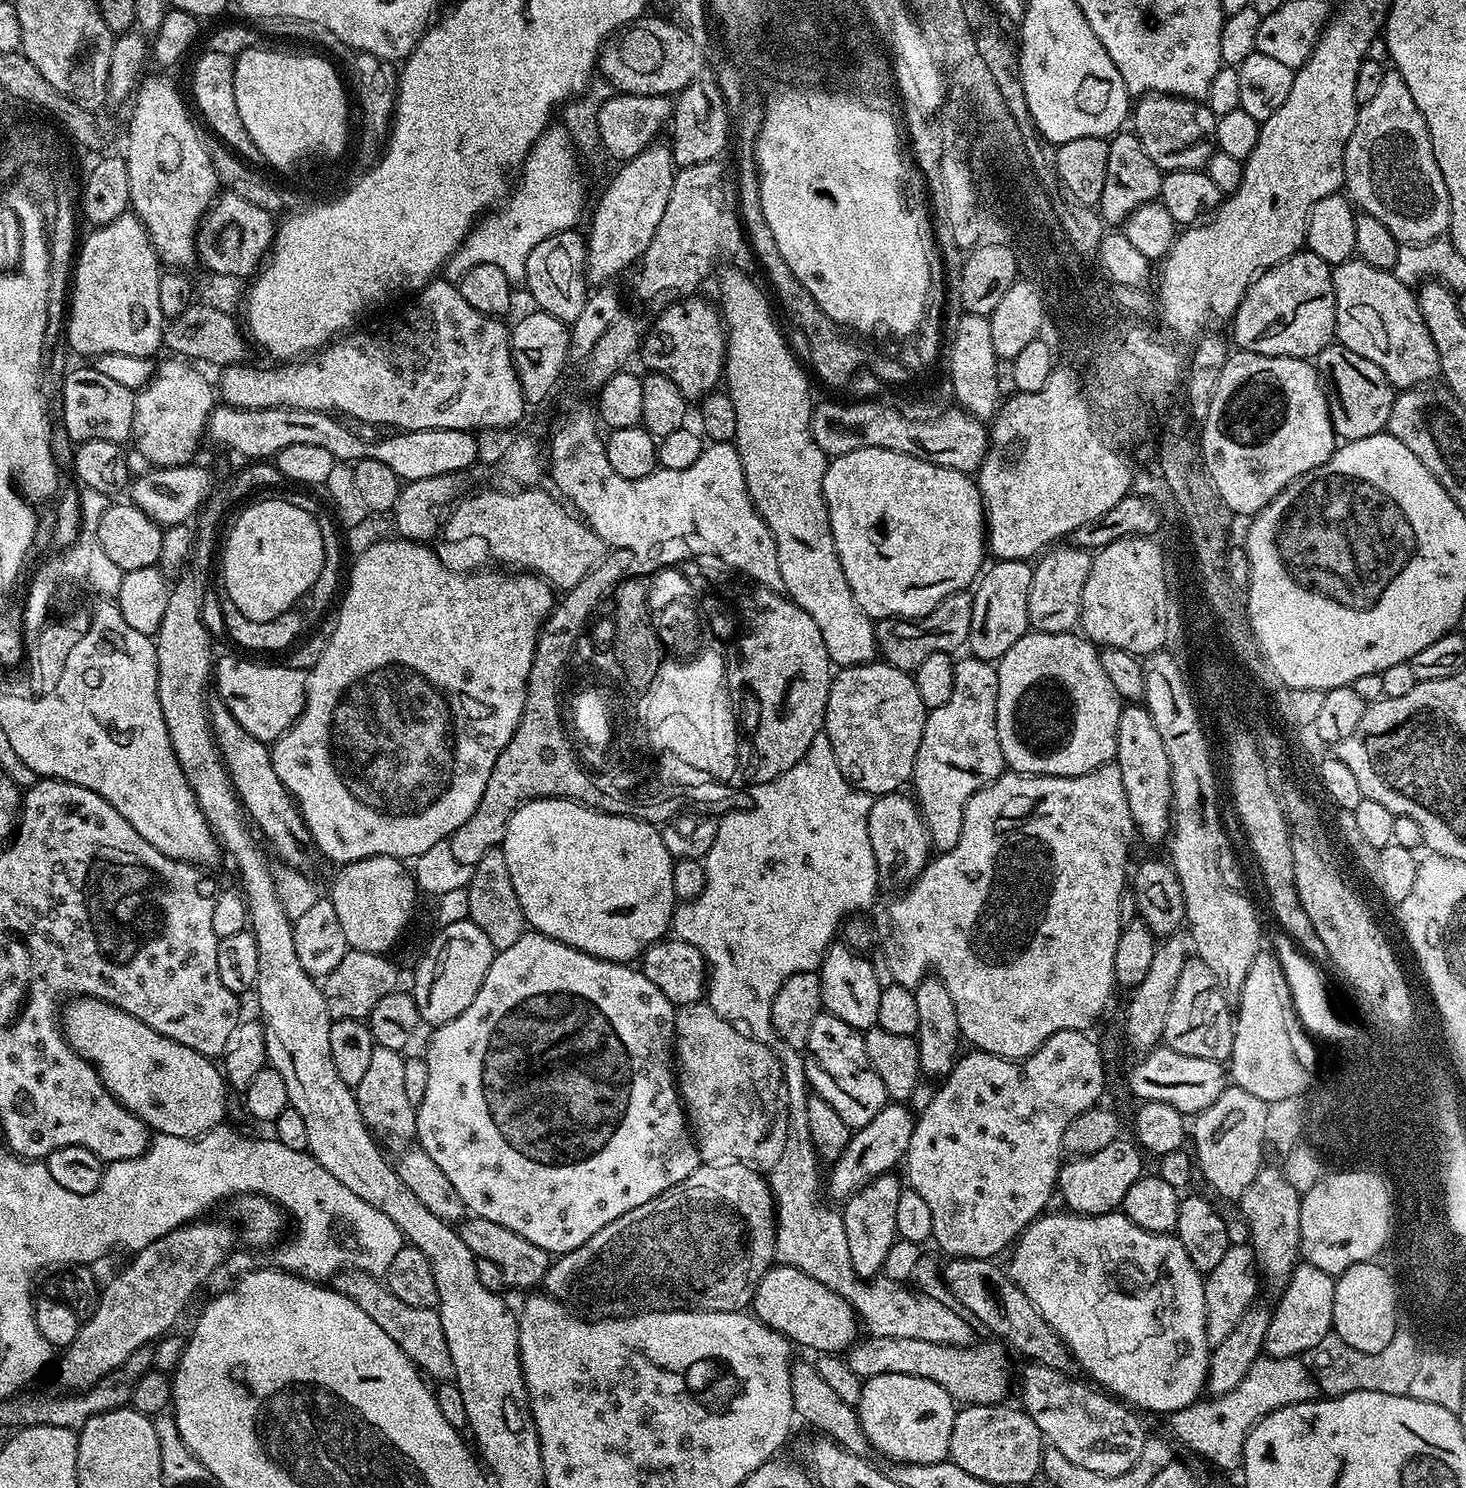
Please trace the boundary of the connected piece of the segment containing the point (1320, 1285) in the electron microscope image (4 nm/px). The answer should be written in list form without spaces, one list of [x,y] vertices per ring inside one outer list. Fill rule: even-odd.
[[[1307,1262],[1297,1263],[1287,1284],[1283,1285],[1280,1301],[1272,1308],[1270,1326],[1266,1330],[1264,1352],[1270,1356],[1303,1357],[1306,1350],[1318,1346],[1332,1332],[1334,1290],[1336,1282],[1326,1270]]]

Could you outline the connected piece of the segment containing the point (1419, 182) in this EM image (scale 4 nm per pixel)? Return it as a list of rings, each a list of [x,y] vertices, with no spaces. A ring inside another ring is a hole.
[[[1385,71],[1376,97],[1359,105],[1356,125],[1344,147],[1343,187],[1351,203],[1363,215],[1378,218],[1401,245],[1439,240],[1449,231],[1450,198],[1434,158],[1430,130],[1398,71]]]

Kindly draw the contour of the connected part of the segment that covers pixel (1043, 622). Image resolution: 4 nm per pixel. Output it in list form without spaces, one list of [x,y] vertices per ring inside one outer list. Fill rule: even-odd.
[[[1079,546],[1071,547],[1045,551],[1035,561],[1028,599],[1028,623],[1035,631],[1071,632],[1079,625],[1082,588],[1086,578],[1090,578],[1093,553]]]

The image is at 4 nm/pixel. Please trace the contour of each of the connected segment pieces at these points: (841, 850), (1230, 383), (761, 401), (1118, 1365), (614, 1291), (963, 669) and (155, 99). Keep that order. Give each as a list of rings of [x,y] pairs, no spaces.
[[[822,730],[812,739],[810,750],[806,750],[804,757],[794,766],[790,766],[786,774],[765,784],[755,785],[750,795],[756,803],[752,809],[727,812],[719,817],[718,834],[714,838],[714,846],[710,846],[707,856],[702,861],[706,870],[706,886],[696,900],[677,903],[676,911],[672,914],[671,931],[675,939],[685,940],[690,942],[690,946],[698,948],[710,965],[706,981],[706,1002],[710,1007],[724,1019],[732,1021],[737,1026],[743,1026],[756,1039],[772,1042],[777,1039],[776,1031],[772,1028],[774,998],[782,982],[786,982],[790,974],[816,972],[819,969],[820,963],[824,961],[824,953],[837,939],[845,919],[853,914],[863,913],[865,911],[863,908],[868,908],[875,902],[876,887],[881,887],[882,881],[874,858],[874,850],[870,846],[870,830],[868,829],[868,811],[874,798],[868,792],[855,788],[844,777],[842,770],[838,770],[838,758],[834,758],[834,746],[830,746],[827,732]]]
[[[1236,350],[1229,355],[1225,365],[1222,366],[1216,389],[1214,389],[1210,398],[1209,413],[1202,420],[1204,429],[1198,432],[1198,440],[1202,445],[1202,460],[1206,465],[1206,471],[1212,478],[1212,483],[1220,492],[1220,497],[1226,502],[1229,513],[1244,516],[1243,518],[1251,518],[1265,508],[1282,489],[1290,483],[1291,480],[1297,480],[1299,476],[1304,476],[1308,472],[1312,472],[1318,466],[1322,466],[1331,458],[1332,453],[1338,447],[1338,437],[1336,431],[1332,428],[1332,416],[1328,412],[1328,398],[1326,395],[1325,385],[1320,379],[1320,373],[1307,359],[1298,356],[1267,356],[1266,354],[1258,354],[1257,352],[1245,352]]]
[[[724,268],[719,269],[720,272],[720,300],[718,299],[718,308],[722,313],[724,327],[726,329],[726,355],[724,358],[724,374],[722,377],[723,383],[726,385],[726,391],[730,402],[734,402],[734,414],[738,414],[738,430],[736,431],[736,439],[734,441],[737,452],[741,456],[742,470],[745,472],[746,486],[748,493],[752,499],[752,504],[758,510],[760,517],[766,522],[766,526],[770,530],[770,534],[776,543],[778,550],[778,570],[782,570],[782,582],[784,583],[784,592],[788,599],[793,600],[798,606],[802,606],[802,610],[806,610],[806,614],[810,614],[810,618],[814,618],[814,623],[818,625],[818,630],[822,630],[822,642],[826,642],[826,654],[832,660],[833,665],[840,668],[849,668],[850,666],[858,666],[859,664],[870,664],[877,659],[878,649],[876,647],[876,626],[873,617],[867,616],[862,610],[862,606],[858,606],[858,602],[854,598],[854,594],[850,590],[850,582],[846,582],[846,574],[840,565],[838,558],[838,550],[834,542],[834,534],[830,526],[830,518],[828,517],[828,507],[824,501],[824,475],[830,463],[829,457],[825,456],[824,452],[818,446],[818,442],[814,442],[812,437],[812,409],[814,407],[814,399],[812,400],[812,392],[808,389],[808,376],[804,373],[802,365],[796,361],[794,353],[788,349],[788,344],[784,341],[784,336],[780,333],[780,328],[776,325],[776,320],[772,317],[772,308],[768,305],[768,300],[764,297],[764,292],[743,272],[740,268]]]
[[[1068,1210],[1063,1211],[1056,1212],[1053,1216],[1041,1215],[1020,1233],[1011,1249],[1012,1261],[1006,1264],[1008,1278],[1020,1287],[1022,1294],[1026,1294],[1030,1302],[1034,1302],[1034,1306],[1038,1306],[1038,1314],[1042,1314],[1042,1318],[1046,1318],[1046,1322],[1050,1322],[1052,1329],[1060,1335],[1062,1342],[1072,1352],[1077,1365],[1081,1369],[1085,1368],[1093,1376],[1091,1379],[1105,1393],[1119,1398],[1133,1409],[1145,1408],[1148,1412],[1165,1412],[1165,1414],[1177,1412],[1197,1403],[1201,1399],[1200,1391],[1201,1394],[1205,1391],[1208,1382],[1210,1345],[1206,1334],[1204,1276],[1194,1266],[1194,1262],[1190,1262],[1186,1246],[1182,1246],[1182,1242],[1174,1234],[1142,1230],[1142,1226],[1130,1222],[1130,1218],[1120,1210],[1107,1212],[1101,1216],[1081,1216]]]
[[[701,1163],[700,1167],[694,1170],[694,1174],[690,1174],[682,1182],[670,1186],[670,1190],[650,1198],[650,1202],[642,1202],[642,1206],[634,1206],[634,1210],[622,1214],[622,1218],[614,1218],[614,1222],[610,1222],[610,1226],[602,1226],[602,1230],[598,1230],[598,1234],[594,1234],[594,1238],[582,1242],[582,1246],[557,1255],[548,1265],[542,1288],[547,1295],[553,1296],[555,1300],[559,1300],[565,1306],[585,1304],[588,1308],[613,1308],[611,1311],[618,1316],[638,1312],[665,1312],[679,1308],[689,1308],[699,1312],[743,1312],[751,1305],[752,1291],[755,1289],[756,1283],[766,1275],[769,1268],[773,1267],[775,1260],[776,1217],[772,1189],[769,1187],[767,1179],[755,1167],[749,1166],[747,1163]]]
[[[971,654],[965,657],[965,660],[956,660],[950,702],[928,713],[922,730],[922,742],[918,742],[918,754],[912,767],[910,784],[916,787],[914,796],[918,801],[920,817],[924,820],[931,847],[937,853],[949,852],[958,846],[958,838],[962,838],[964,811],[970,798],[1006,771],[996,721],[996,664]]]
[[[152,76],[147,80],[148,77],[134,93],[136,105],[128,120],[126,170],[130,174],[130,208],[146,226],[161,265],[172,270],[188,270],[192,263],[197,263],[196,233],[200,231],[200,222],[217,197],[221,183],[212,165],[208,144],[192,125],[193,113],[190,108],[188,113],[179,90],[164,76]]]

